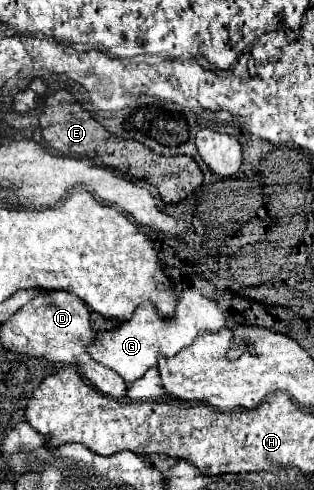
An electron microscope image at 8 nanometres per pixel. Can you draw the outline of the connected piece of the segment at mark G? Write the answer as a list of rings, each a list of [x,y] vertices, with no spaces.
[[[187,288],[181,292],[177,308],[175,308],[175,316],[169,322],[157,314],[157,310],[151,302],[143,302],[139,306],[139,310],[135,310],[131,320],[121,322],[121,326],[113,328],[113,330],[97,332],[95,340],[87,346],[87,352],[91,358],[95,358],[95,362],[117,372],[125,382],[135,382],[149,368],[155,366],[157,354],[175,356],[177,352],[181,352],[183,348],[193,344],[199,330],[213,332],[213,330],[223,328],[225,324],[227,324],[227,318],[213,300],[205,298],[195,288]]]

